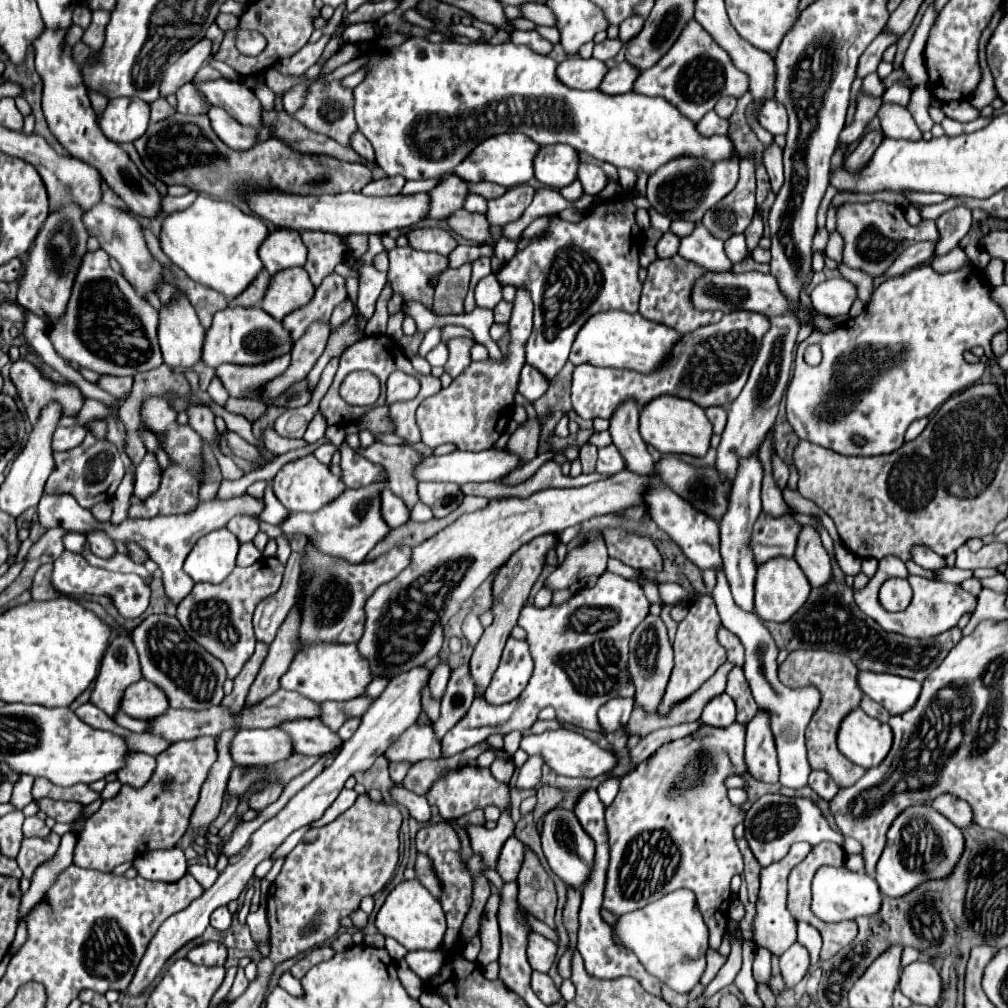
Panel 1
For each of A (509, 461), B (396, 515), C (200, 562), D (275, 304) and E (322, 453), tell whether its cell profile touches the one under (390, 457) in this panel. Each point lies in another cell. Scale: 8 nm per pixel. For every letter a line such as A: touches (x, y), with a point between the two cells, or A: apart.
A: touches (418, 467)
B: touches (399, 496)
C: apart
D: apart
E: apart

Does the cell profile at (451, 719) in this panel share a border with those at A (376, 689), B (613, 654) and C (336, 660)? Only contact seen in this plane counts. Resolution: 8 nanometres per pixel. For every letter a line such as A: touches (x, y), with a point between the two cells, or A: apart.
A: apart
B: touches (458, 721)
C: apart

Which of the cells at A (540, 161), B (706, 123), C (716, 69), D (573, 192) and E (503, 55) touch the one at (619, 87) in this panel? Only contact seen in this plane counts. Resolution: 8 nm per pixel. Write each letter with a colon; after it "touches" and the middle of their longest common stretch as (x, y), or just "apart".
A: apart
B: apart
C: touches (634, 81)
D: apart
E: touches (612, 94)

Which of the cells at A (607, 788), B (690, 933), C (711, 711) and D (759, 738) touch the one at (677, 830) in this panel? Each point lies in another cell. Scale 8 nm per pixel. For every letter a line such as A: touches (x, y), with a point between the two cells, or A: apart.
A: touches (616, 794)
B: touches (695, 901)
C: touches (718, 727)
D: touches (743, 750)

